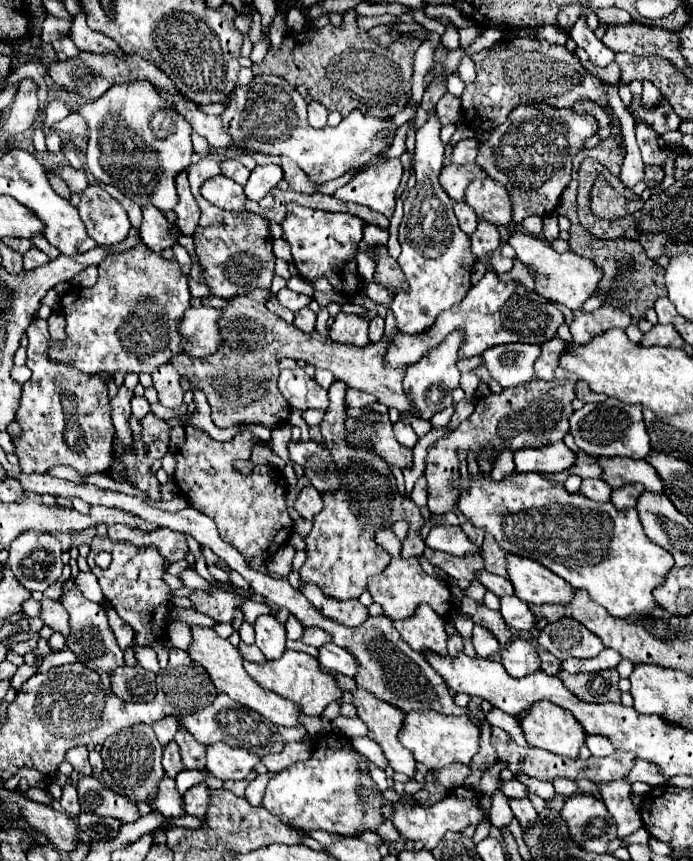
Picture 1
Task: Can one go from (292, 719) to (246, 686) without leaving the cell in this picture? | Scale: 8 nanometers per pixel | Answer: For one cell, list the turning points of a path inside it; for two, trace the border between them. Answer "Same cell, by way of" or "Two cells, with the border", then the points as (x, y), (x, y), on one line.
Same cell, by way of (266, 709)

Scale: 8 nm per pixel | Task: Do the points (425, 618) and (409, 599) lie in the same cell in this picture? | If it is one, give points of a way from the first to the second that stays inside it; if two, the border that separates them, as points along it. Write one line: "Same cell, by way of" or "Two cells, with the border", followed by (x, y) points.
Two cells, with the border (392, 620), (402, 620), (413, 616), (416, 607), (421, 605), (421, 602), (427, 603), (440, 617), (448, 618)

